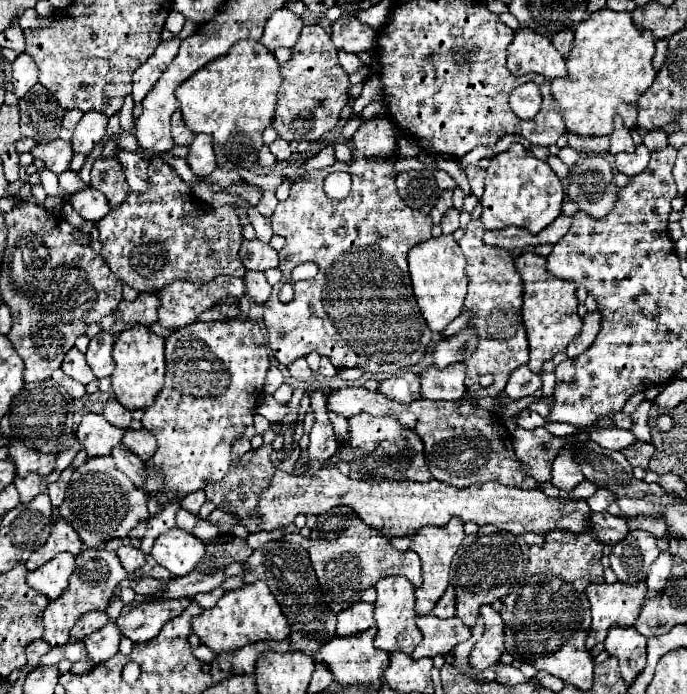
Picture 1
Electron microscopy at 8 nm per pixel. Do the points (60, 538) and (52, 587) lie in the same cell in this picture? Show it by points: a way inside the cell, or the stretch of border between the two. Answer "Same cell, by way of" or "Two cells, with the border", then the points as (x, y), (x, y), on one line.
Two cells, with the border (28, 571), (39, 569), (39, 567), (46, 565), (47, 561), (51, 561), (51, 559), (54, 559), (62, 552), (76, 556)

